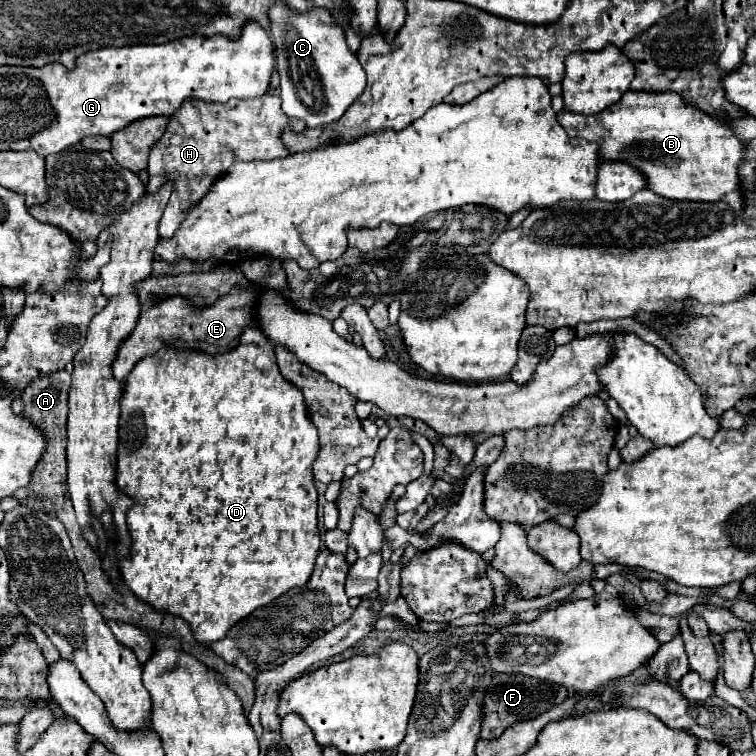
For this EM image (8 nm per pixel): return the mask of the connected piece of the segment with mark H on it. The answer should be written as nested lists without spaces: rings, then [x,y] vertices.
[[[263,95],[257,99],[245,99],[245,101],[227,101],[227,103],[217,103],[217,105],[207,103],[207,101],[187,99],[185,105],[181,105],[181,109],[177,109],[177,113],[173,113],[173,117],[169,117],[169,125],[167,125],[161,141],[157,141],[157,145],[153,145],[151,155],[149,155],[147,191],[155,193],[167,179],[175,181],[171,199],[165,207],[161,223],[159,223],[159,235],[165,239],[173,237],[175,229],[179,227],[179,223],[183,219],[183,211],[189,209],[191,205],[195,205],[207,193],[209,185],[219,175],[223,175],[235,161],[257,161],[257,159],[267,161],[267,159],[277,159],[277,157],[289,155],[289,151],[285,149],[285,145],[279,139],[283,129],[303,131],[305,123],[293,121],[293,117],[285,117],[285,113],[281,109],[281,97],[277,97],[277,95]]]

